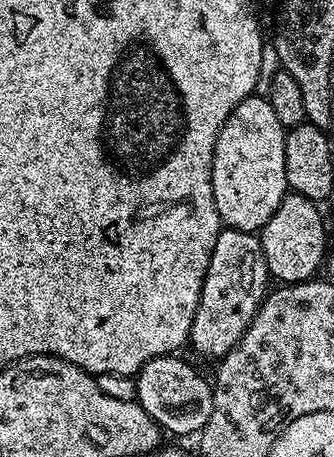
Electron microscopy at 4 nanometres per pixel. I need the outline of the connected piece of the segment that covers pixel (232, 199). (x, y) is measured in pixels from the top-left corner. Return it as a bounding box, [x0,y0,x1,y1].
[211,94,289,233]

